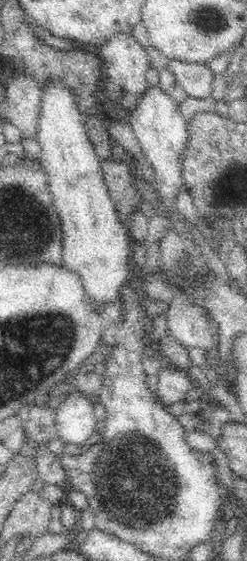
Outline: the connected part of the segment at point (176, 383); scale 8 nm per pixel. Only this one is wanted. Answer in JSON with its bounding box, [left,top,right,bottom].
[155,366,195,407]

